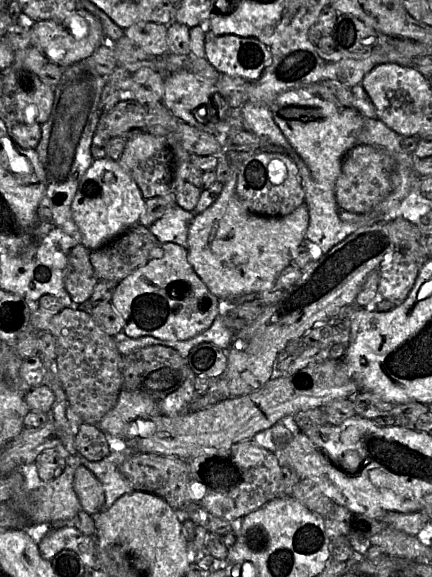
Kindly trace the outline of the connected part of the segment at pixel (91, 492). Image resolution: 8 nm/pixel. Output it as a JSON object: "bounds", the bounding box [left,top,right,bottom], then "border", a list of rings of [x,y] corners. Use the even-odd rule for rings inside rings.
{"bounds":[73,466,104,515],"border":[[[79,466],[74,474],[73,486],[82,510],[96,515],[103,510],[104,492],[98,479],[84,466]]]}

